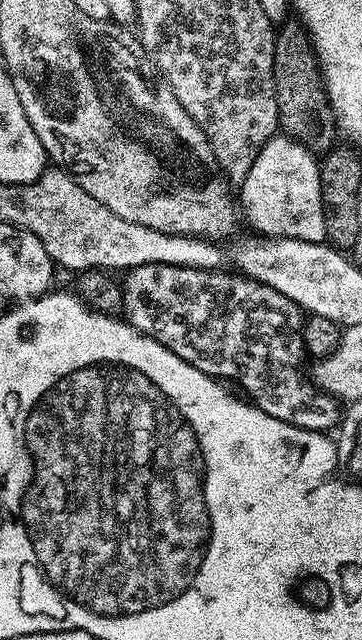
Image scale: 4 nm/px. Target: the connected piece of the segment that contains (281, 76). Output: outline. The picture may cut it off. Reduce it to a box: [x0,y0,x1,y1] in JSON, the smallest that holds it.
[273,20,339,156]

